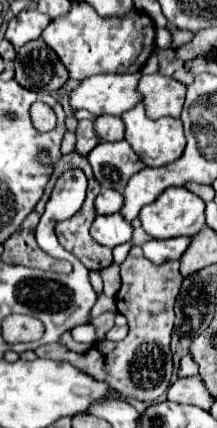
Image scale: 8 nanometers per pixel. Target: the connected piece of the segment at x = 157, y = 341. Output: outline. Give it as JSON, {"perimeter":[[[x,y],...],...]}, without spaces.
{"perimeter":[[[132,248],[128,252],[128,258],[120,266],[122,288],[116,294],[116,306],[128,318],[128,336],[122,342],[100,342],[98,352],[94,344],[84,354],[76,354],[62,344],[46,344],[34,350],[36,356],[70,362],[82,372],[118,390],[122,398],[154,402],[158,396],[166,392],[172,378],[170,334],[174,328],[174,302],[182,284],[182,274],[178,266],[178,260],[168,262],[164,266],[156,266],[142,254],[140,248]]]}

